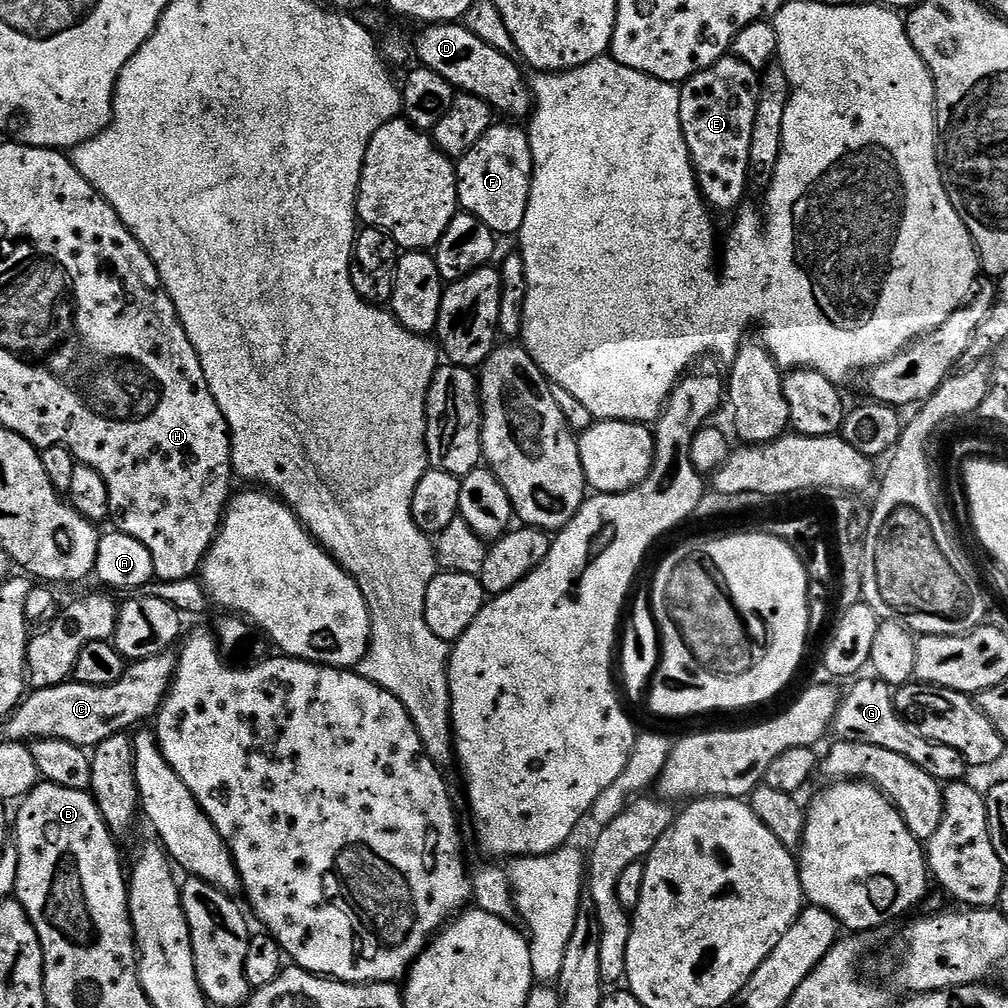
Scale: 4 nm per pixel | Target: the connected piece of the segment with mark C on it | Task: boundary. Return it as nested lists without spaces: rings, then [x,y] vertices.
[[[167,651],[154,658],[131,661],[125,667],[122,678],[110,686],[86,686],[69,682],[53,688],[29,691],[11,716],[3,721],[3,739],[8,742],[61,740],[91,750],[106,738],[135,729],[139,720],[151,721],[155,717],[164,704],[168,689],[172,687],[176,661],[177,657]]]

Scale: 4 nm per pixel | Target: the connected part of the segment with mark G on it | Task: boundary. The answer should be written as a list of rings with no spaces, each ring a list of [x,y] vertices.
[[[860,678],[849,692],[843,693],[840,708],[832,722],[831,731],[836,740],[846,742],[866,742],[870,746],[882,746],[882,750],[894,750],[894,754],[902,754],[902,758],[910,758],[914,766],[919,766],[930,774],[930,778],[947,786],[963,781],[970,767],[966,758],[953,746],[936,744],[927,740],[916,727],[906,721],[895,706],[894,692],[889,685],[875,678]]]

